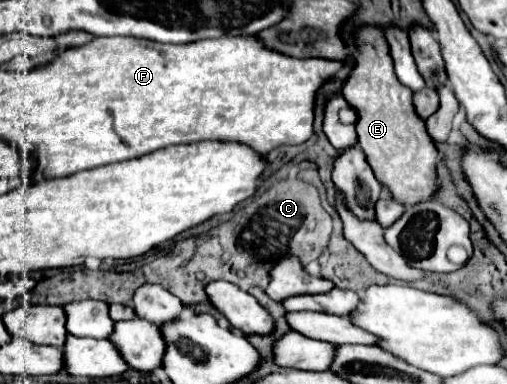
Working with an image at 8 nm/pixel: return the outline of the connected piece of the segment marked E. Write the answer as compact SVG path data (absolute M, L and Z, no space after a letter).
M365 26L365 28L355 30L353 38L355 38L355 50L357 50L355 66L349 72L341 94L357 112L357 144L367 154L367 162L371 164L377 180L391 190L395 200L405 202L405 204L417 204L417 202L435 198L437 148L425 130L425 122L413 110L413 102L411 102L413 92L407 86L403 86L397 74L393 72L393 60L389 56L389 44L385 40L383 30L379 30L379 26Z

